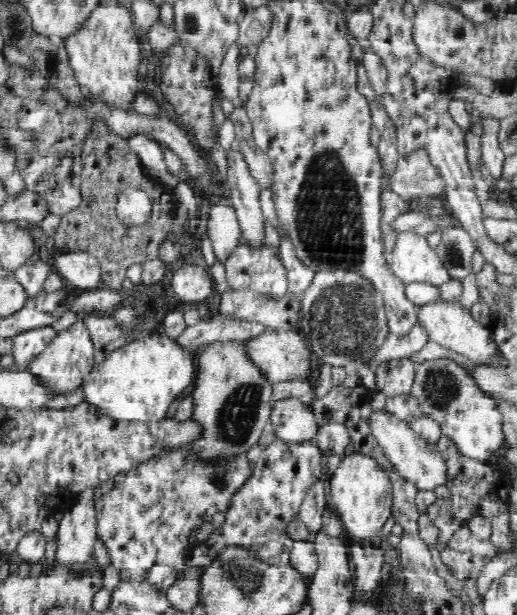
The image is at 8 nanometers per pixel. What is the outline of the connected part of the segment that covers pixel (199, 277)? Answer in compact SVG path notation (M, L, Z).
M182 266L180 270L174 272L172 276L172 288L178 298L184 302L200 302L206 300L208 296L211 301L216 298L213 277L208 276L204 266Z

